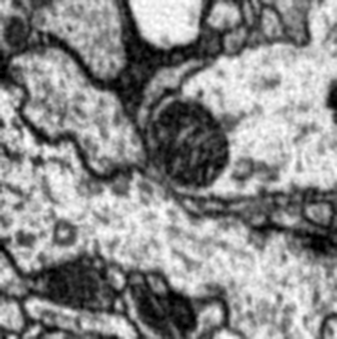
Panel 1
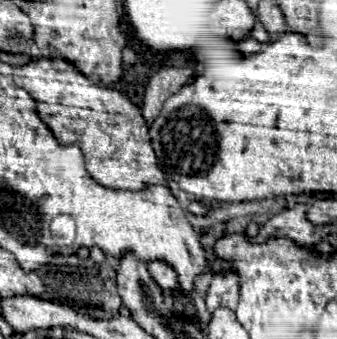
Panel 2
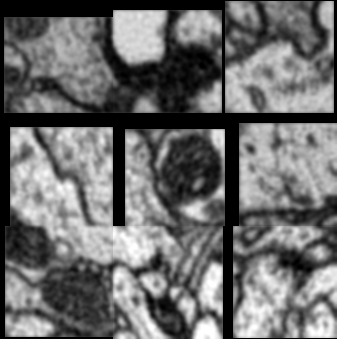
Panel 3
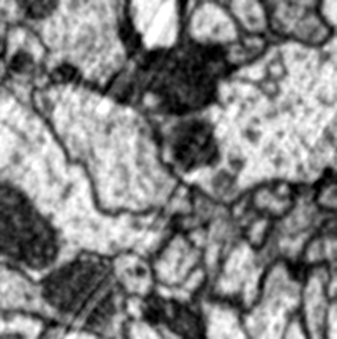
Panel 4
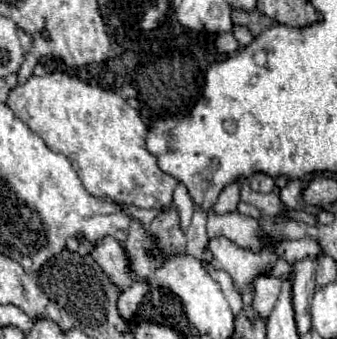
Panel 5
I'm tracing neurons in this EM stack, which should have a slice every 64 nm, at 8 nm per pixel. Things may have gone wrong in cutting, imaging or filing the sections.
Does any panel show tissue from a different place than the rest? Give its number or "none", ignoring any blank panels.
none

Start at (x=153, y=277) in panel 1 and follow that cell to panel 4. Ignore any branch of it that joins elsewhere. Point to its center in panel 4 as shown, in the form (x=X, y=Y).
(x=179, y=257)

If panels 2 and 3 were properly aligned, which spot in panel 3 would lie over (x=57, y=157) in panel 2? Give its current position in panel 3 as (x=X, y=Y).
(x=53, y=190)

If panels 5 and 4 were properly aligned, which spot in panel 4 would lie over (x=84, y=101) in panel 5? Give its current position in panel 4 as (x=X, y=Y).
(x=103, y=109)

